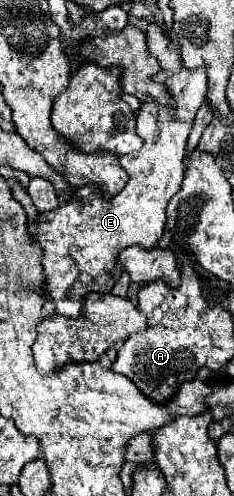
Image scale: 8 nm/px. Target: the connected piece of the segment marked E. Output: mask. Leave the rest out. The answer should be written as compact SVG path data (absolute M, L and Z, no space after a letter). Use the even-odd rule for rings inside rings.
M183 68L183 72L159 72L155 82L165 84L167 92L171 94L173 108L167 108L157 100L145 100L135 112L137 132L143 138L143 146L141 150L119 158L121 168L129 176L125 188L119 194L105 198L97 184L87 184L75 192L79 200L73 198L51 212L39 214L37 218L39 230L33 234L33 240L37 240L43 248L45 290L61 316L81 316L79 312L83 310L85 296L89 292L111 292L121 274L115 260L123 248L135 244L153 248L163 236L165 208L171 196L179 192L183 182L187 138L195 114L205 102L207 76L203 70L191 72Z

